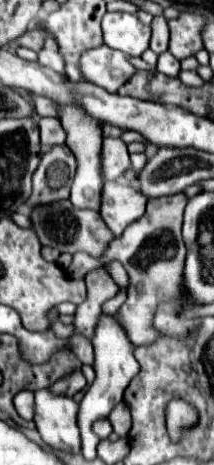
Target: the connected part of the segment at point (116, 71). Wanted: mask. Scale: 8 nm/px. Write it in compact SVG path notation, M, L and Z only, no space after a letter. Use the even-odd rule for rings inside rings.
M108 46L84 52L78 68L88 82L98 84L108 92L116 92L134 74L128 58Z

